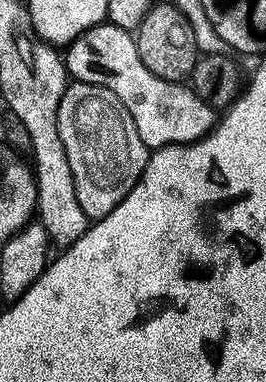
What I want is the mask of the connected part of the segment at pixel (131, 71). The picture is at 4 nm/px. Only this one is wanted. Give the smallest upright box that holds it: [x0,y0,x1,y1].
[65,25,217,150]

